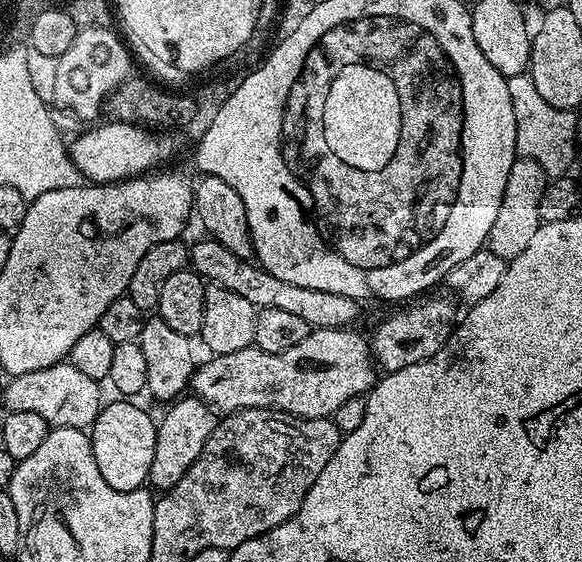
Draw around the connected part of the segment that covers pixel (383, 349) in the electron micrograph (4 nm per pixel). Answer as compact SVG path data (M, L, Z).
M434 295L423 296L402 307L407 307L407 309L392 314L375 331L374 337L372 336L372 352L379 370L395 373L404 367L412 367L412 363L420 363L424 359L436 355L436 351L440 351L446 346L446 340L454 332L456 324L454 305L446 297L430 296Z

